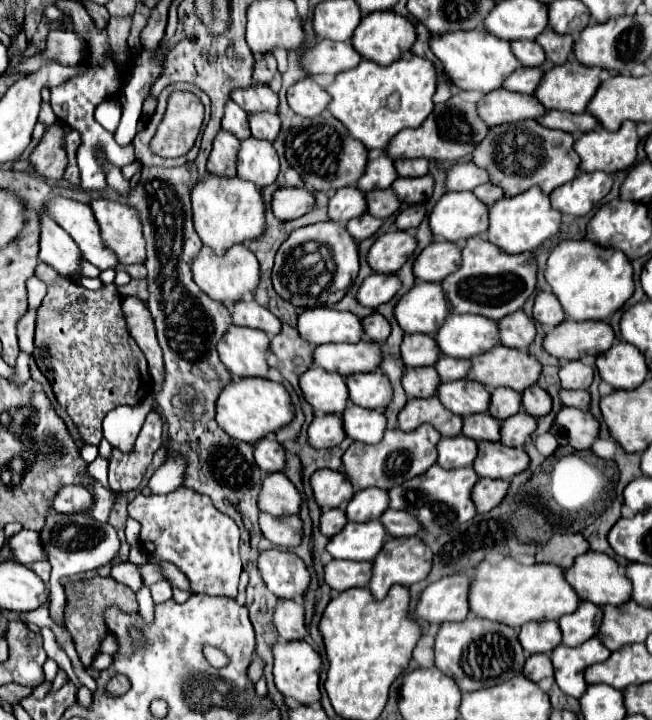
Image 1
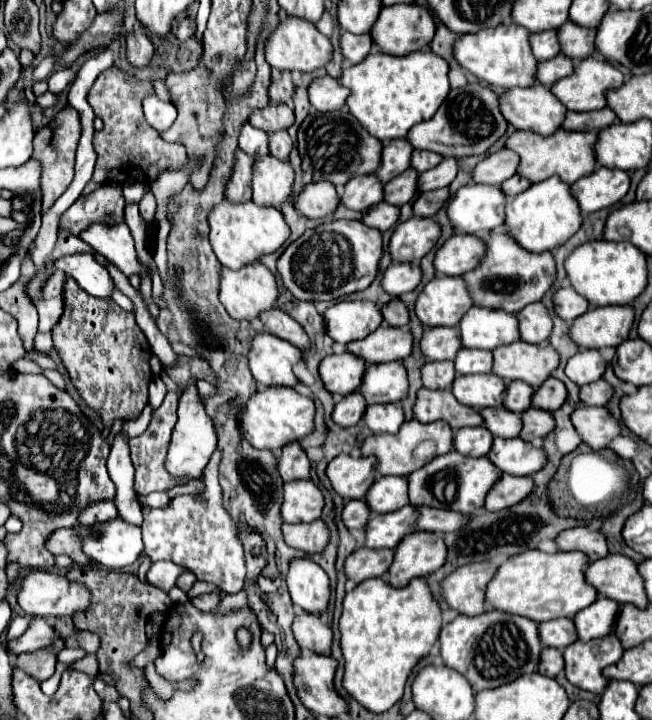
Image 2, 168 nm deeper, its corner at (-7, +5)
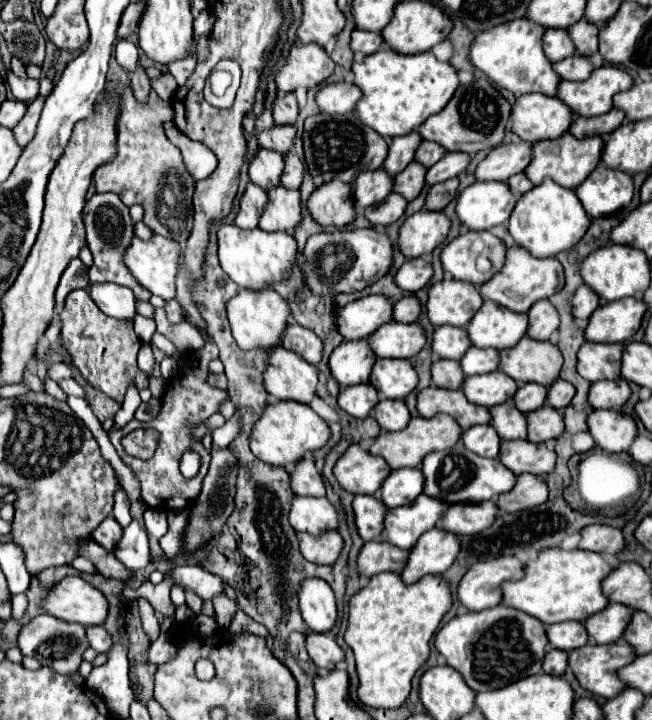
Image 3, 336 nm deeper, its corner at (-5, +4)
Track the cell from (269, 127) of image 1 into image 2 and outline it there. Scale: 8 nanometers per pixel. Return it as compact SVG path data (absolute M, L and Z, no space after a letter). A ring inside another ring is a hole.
M277 130L275 134L269 134L269 152L275 154L277 158L287 160L289 150L291 150L291 136L287 130Z

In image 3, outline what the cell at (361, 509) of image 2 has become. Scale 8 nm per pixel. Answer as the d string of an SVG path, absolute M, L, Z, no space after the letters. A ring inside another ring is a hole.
M355 495L353 509L355 523L363 541L377 541L381 537L381 531L385 529L385 503L381 503L381 499L377 499L375 495Z

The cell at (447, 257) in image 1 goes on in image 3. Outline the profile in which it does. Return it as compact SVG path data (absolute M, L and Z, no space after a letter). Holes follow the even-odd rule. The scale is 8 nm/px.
M469 231L455 237L441 253L443 269L459 281L473 285L487 283L505 263L505 243L489 231ZM487 253L487 269L479 271L477 259Z

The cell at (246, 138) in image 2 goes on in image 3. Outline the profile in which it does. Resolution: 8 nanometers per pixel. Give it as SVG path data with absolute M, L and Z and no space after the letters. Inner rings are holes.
M261 147L259 153L255 155L255 159L249 165L249 177L263 191L269 191L269 187L277 187L279 185L283 167L285 167L285 163L283 163L281 155Z

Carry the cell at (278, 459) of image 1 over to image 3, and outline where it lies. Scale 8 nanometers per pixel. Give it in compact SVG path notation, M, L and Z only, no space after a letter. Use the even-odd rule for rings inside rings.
M301 459L291 473L291 487L301 497L325 497L325 481L315 469L313 459Z

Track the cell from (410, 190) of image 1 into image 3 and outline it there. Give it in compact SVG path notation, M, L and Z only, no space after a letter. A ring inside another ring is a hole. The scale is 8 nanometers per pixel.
M445 153L445 157L439 159L427 171L427 185L435 185L435 183L447 181L451 177L457 177L461 171L465 171L469 161L471 161L471 155L465 155L465 153Z

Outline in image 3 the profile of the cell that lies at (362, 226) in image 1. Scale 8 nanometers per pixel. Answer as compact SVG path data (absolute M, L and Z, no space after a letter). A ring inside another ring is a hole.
M391 193L383 203L379 205L373 205L373 207L367 207L365 209L365 217L373 223L373 225L391 225L395 223L403 213L405 213L405 207L407 207L407 201L405 197L401 197L399 193Z

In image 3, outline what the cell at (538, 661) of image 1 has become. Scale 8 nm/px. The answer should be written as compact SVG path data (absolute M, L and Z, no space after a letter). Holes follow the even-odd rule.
M549 649L547 655L545 655L545 661L543 661L543 671L549 673L549 675L563 675L565 669L569 665L569 659L567 659L567 653L565 651L557 651L557 649Z

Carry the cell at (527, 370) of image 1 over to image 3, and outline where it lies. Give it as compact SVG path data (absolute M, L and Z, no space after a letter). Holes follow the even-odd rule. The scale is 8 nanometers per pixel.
M527 335L509 349L499 351L501 371L513 377L519 385L539 383L551 387L563 367L563 355L557 345L549 341L535 341Z

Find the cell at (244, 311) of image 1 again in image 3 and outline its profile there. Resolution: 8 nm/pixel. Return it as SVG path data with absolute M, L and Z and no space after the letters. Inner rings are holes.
M291 323L285 329L285 335L281 339L281 345L297 355L301 355L307 363L317 365L321 361L323 355L323 343L321 339L317 339L317 335L297 323Z

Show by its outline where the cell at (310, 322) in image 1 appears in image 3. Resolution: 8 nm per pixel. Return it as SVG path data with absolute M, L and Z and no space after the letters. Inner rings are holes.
M367 295L339 309L337 325L341 335L351 341L369 337L389 319L393 319L393 303L385 295Z

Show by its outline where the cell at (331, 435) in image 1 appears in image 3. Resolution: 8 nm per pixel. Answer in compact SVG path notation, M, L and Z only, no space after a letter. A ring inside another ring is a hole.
M371 383L345 387L339 393L339 407L359 419L367 417L371 413L371 409L377 405L377 401L379 401L377 389Z

